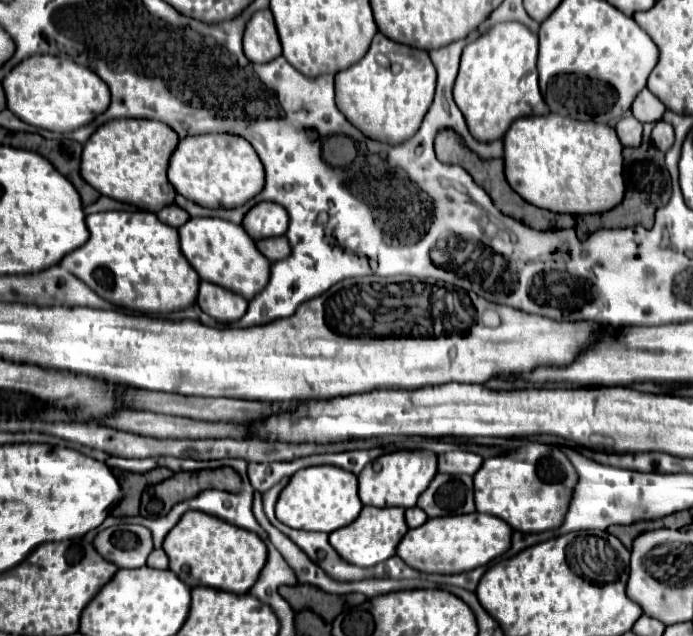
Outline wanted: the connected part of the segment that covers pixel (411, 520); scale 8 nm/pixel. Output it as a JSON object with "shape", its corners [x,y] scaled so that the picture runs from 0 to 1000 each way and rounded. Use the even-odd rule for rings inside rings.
{"shape":[[[592,797],[592,800],[586,800],[586,822],[589,822],[592,832],[612,825],[615,816],[618,816],[618,813],[615,813],[615,807],[612,807],[609,800],[603,800],[603,797]]]}

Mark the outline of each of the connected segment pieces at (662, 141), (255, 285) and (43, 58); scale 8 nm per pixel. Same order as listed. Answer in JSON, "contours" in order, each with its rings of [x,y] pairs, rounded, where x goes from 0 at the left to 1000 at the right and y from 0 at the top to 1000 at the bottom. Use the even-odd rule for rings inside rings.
{"contours":[[[[949,190],[941,203],[941,225],[947,234],[952,234],[955,241],[961,241],[970,228],[973,228],[973,203],[967,200],[967,193]]],[[[280,341],[260,360],[260,388],[266,404],[283,423],[289,439],[306,442],[335,461],[349,464],[352,470],[367,470],[387,445],[390,410],[372,395],[369,382],[358,366],[332,347],[306,344],[306,341]]],[[[46,86],[23,102],[6,124],[6,143],[12,171],[23,184],[81,209],[98,209],[127,197],[159,165],[156,134],[136,112],[75,86]]]]}

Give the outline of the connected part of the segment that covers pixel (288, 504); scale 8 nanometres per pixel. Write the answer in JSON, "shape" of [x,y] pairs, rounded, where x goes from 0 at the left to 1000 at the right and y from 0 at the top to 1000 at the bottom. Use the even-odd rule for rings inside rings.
{"shape":[[[459,731],[427,741],[416,756],[416,763],[407,769],[398,791],[398,813],[410,825],[421,832],[465,835],[465,838],[479,838],[491,829],[505,825],[519,803],[522,788],[517,781],[514,747],[482,731]]]}

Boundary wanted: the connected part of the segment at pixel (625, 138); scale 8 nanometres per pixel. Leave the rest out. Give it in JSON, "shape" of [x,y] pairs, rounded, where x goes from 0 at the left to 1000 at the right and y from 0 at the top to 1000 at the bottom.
{"shape":[[[903,181],[892,190],[889,209],[900,231],[924,231],[926,225],[926,193],[912,181]]]}

